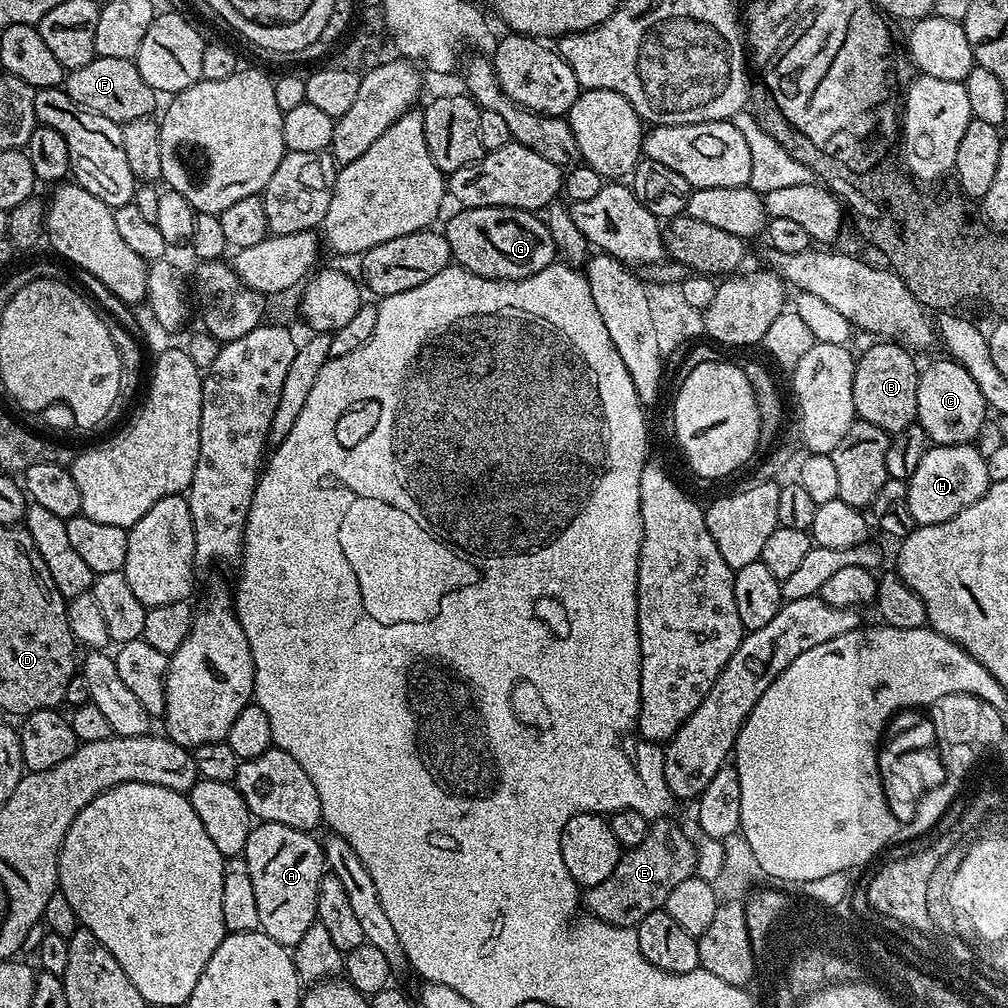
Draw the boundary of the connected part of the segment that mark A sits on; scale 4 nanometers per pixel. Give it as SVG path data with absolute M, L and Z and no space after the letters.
M260 822L253 827L250 838L246 838L246 846L242 853L242 859L246 862L246 866L250 866L250 882L254 882L254 898L258 901L259 931L266 933L270 938L274 938L274 942L278 942L281 946L289 950L296 947L296 944L302 938L302 934L306 934L306 930L310 930L312 924L317 923L318 886L320 885L320 879L326 874L326 865L321 841L319 839L315 840L314 837L315 835L303 832L302 830L294 830L290 826L282 826L278 822Z

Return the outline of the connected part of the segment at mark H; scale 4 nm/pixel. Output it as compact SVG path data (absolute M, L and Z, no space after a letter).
M937 444L929 447L918 462L918 470L906 481L910 514L917 525L937 524L954 518L966 506L984 497L990 483L988 462L983 454L972 444Z

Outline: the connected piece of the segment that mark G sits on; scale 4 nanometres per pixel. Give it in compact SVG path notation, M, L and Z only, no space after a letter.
M460 208L442 225L442 231L450 242L453 261L482 278L521 280L546 270L557 259L554 238L550 238L543 215L524 208Z

